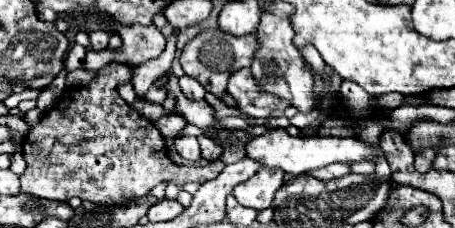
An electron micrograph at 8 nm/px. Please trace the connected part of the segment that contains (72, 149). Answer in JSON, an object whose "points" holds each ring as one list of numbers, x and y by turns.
{"points":[[110,62,110,74,106,70,98,70,96,78,88,86,72,88,72,94,64,94,50,110,44,112,40,122,30,128,24,142,24,160,28,168,20,176,22,192,56,202,68,202,72,196,78,196,80,200,110,206,122,202,122,198,146,196,160,182,172,182,176,186,184,186,186,182,204,184,220,174,220,170,226,166,222,160,212,160,206,166,174,164,168,158,166,140,158,128,146,116,142,116,142,112,134,110,126,100,120,98,118,86,126,82,132,82,132,68,124,62]]}

